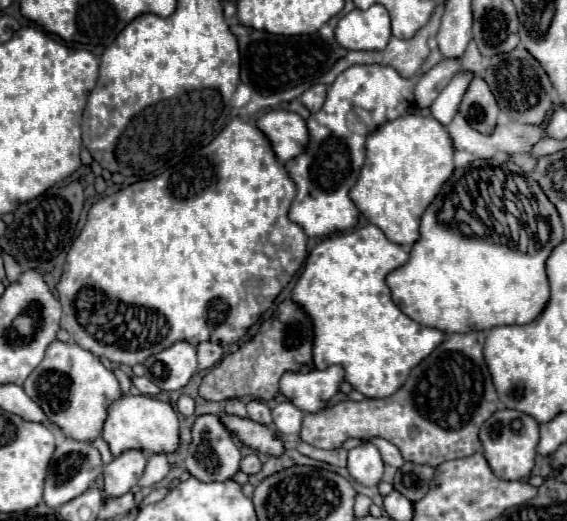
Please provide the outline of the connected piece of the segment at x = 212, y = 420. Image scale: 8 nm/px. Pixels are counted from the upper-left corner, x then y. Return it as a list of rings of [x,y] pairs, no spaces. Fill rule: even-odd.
[[[204,413],[194,419],[192,425],[192,441],[188,445],[188,457],[186,457],[186,469],[202,479],[202,481],[226,481],[234,473],[238,473],[240,467],[240,449],[234,443],[234,435],[228,431],[228,427],[220,421],[218,415]]]

